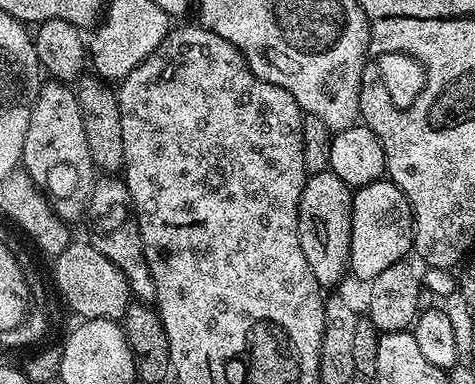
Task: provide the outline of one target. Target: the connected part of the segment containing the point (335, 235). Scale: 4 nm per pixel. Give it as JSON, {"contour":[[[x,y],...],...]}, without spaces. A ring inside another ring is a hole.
{"contour":[[[329,170],[307,175],[306,185],[300,194],[298,207],[298,245],[316,274],[316,282],[323,290],[334,290],[350,266],[350,243],[352,242],[352,206],[354,192],[336,174]]]}

